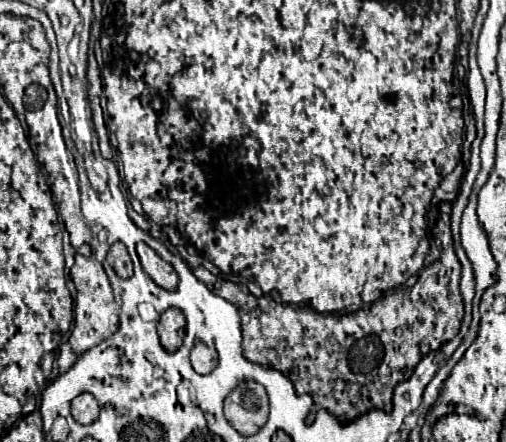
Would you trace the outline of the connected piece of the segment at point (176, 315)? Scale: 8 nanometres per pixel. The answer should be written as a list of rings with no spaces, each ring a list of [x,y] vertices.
[[[171,307],[161,315],[157,329],[161,345],[167,351],[177,351],[185,337],[185,315],[177,307]]]

